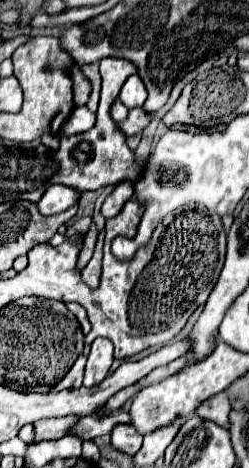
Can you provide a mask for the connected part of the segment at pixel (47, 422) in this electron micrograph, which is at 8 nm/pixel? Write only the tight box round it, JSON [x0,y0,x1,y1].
[32,415,80,443]

